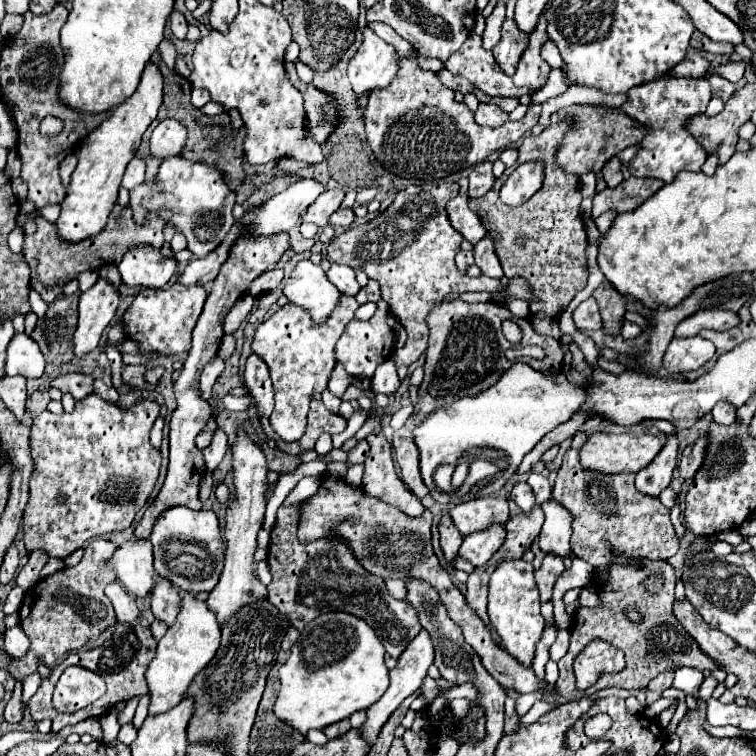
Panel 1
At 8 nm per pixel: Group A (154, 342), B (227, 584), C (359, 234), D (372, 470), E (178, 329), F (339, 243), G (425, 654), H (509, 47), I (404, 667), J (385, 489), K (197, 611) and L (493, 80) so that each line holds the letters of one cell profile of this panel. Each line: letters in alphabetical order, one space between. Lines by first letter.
A E
B
C F
D J
G I
H
K
L

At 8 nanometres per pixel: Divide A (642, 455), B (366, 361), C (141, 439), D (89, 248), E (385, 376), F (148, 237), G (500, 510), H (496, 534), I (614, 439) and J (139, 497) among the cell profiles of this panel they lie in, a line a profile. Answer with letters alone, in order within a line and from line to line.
A I
B
C J
D F
E
G
H

